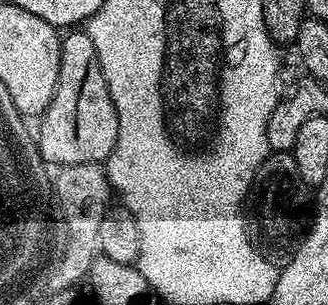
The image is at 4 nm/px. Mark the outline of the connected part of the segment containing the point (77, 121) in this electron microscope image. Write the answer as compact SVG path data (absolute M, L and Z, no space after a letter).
M70 30L61 37L60 66L56 78L56 90L52 94L52 102L42 113L40 123L42 129L36 132L38 156L43 161L51 160L54 166L64 164L102 164L109 161L114 152L118 137L118 115L102 73L102 67L96 54L96 46L92 46L89 31Z

